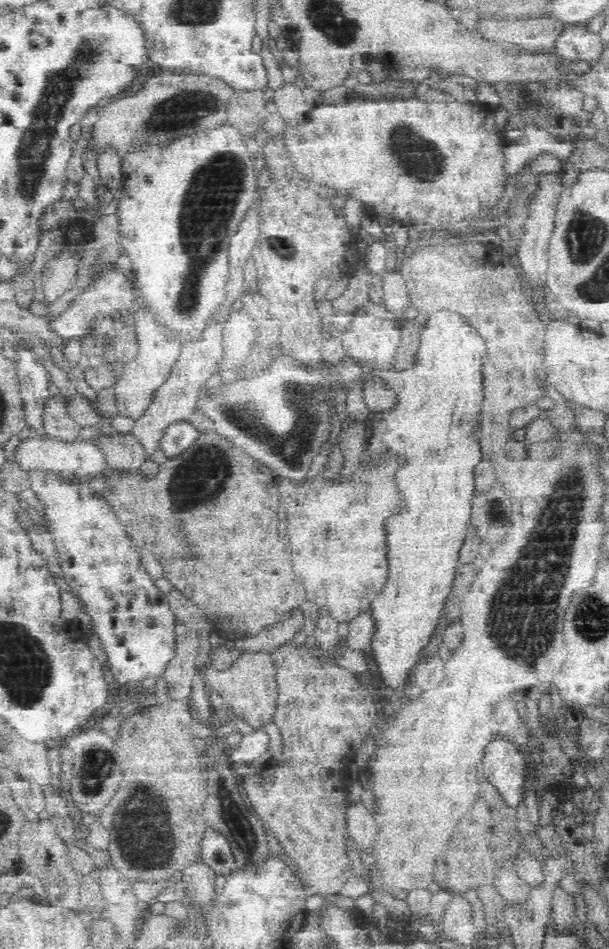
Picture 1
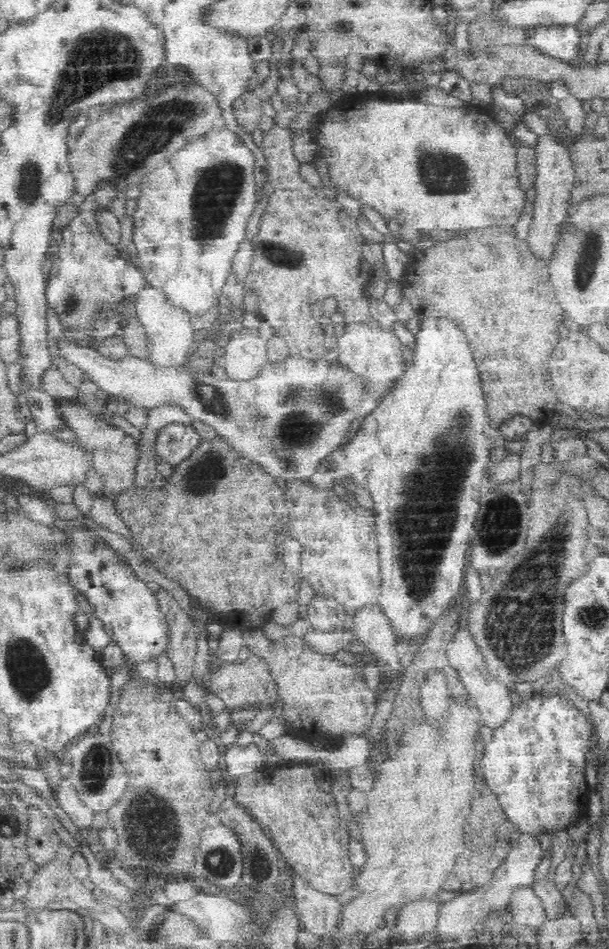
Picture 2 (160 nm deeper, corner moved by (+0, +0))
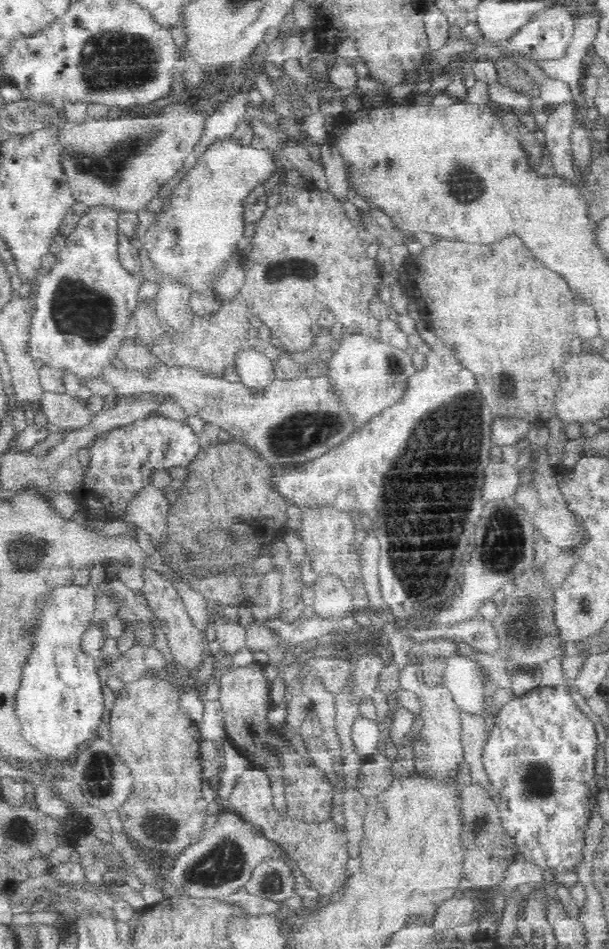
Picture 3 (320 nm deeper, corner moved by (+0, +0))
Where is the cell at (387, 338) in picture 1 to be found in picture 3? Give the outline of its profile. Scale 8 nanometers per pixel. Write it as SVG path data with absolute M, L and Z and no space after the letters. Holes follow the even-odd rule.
M366 333L346 334L339 341L339 348L326 356L326 374L332 376L332 385L336 387L342 403L356 416L359 428L370 418L380 414L390 405L396 404L404 394L408 377L416 372L409 350L396 348L378 337Z

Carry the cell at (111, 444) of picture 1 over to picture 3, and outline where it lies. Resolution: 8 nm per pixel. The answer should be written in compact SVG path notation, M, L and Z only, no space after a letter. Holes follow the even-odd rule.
M44 392L44 396L42 396L42 406L48 423L60 429L76 431L92 425L94 412L85 404L84 394L74 397L65 392L62 394Z

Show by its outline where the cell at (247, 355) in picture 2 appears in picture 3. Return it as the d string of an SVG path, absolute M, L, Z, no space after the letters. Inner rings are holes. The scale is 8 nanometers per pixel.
M256 348L240 350L234 358L239 381L252 391L261 391L275 376L273 362Z

